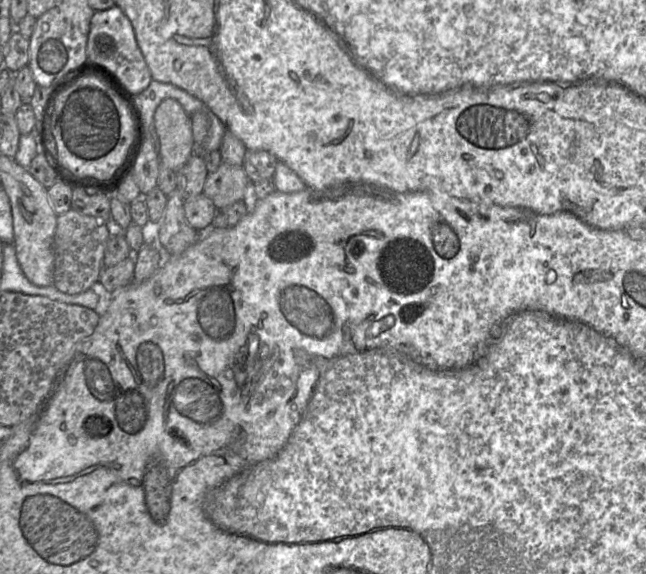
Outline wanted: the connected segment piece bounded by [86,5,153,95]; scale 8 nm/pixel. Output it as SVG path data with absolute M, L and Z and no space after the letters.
M116 5L94 12L90 21L86 57L105 65L113 71L134 95L141 93L153 80L149 67L137 44L132 23Z

